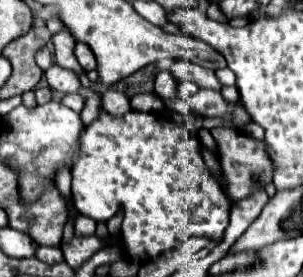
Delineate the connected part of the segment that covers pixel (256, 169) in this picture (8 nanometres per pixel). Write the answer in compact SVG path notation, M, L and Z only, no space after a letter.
M213 128L213 138L219 146L219 162L225 172L225 180L229 184L229 198L231 202L237 202L241 198L251 196L257 190L265 190L267 184L273 182L273 168L271 168L271 156L267 152L265 140L255 140L249 134L243 134L235 128Z

